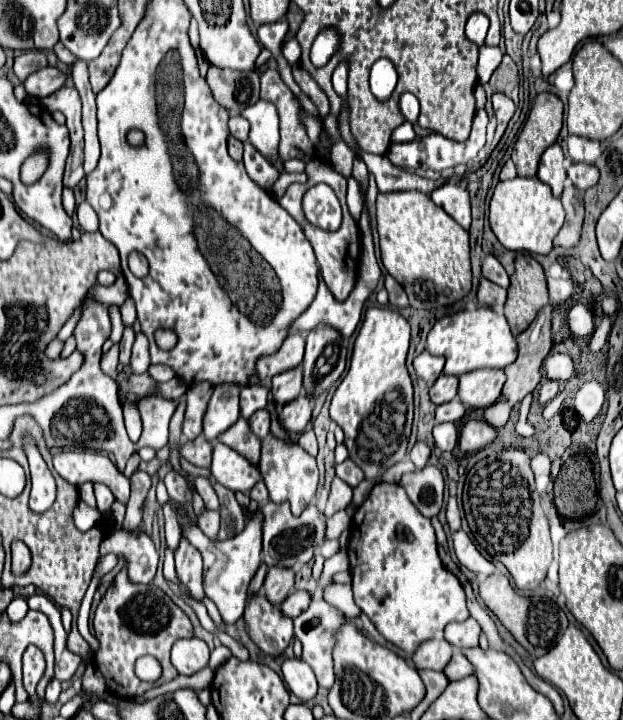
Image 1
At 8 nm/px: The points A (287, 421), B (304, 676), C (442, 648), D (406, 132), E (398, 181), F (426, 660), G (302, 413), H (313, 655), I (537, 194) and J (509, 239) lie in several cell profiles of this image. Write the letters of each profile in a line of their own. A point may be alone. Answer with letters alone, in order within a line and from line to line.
A G
B
C F
D
E
H
I J

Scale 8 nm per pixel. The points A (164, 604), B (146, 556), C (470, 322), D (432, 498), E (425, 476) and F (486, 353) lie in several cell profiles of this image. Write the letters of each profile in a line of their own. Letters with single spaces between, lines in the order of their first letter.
A
B
C F
D E

